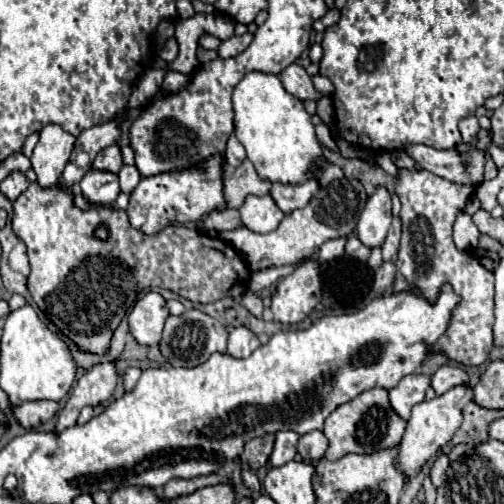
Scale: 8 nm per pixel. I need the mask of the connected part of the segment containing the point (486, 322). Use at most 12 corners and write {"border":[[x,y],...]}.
{"border":[[400,170],[392,292],[460,296],[430,346],[464,366],[492,350],[494,274],[452,240],[474,194]]}

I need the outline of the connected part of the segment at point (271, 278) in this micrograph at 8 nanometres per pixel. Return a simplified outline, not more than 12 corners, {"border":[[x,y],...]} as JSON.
{"border":[[294,266],[268,268],[252,274],[250,290],[272,286],[278,278],[292,274]]}

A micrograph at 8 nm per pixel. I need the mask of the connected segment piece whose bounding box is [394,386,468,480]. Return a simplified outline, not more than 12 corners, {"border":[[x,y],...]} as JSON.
{"border":[[466,386],[412,408],[394,466],[412,480],[462,424]]}

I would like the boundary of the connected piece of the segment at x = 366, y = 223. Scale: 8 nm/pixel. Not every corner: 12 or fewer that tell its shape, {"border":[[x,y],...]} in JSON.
{"border":[[378,188],[360,214],[356,236],[380,248],[392,222],[392,202]]}

